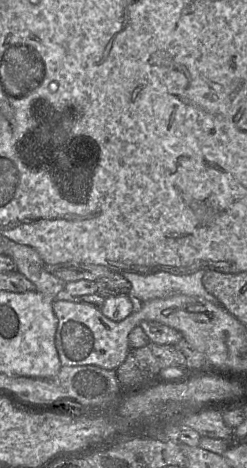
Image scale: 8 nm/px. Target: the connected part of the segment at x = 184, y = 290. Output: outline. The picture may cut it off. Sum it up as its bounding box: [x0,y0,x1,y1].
[119,270,221,305]

